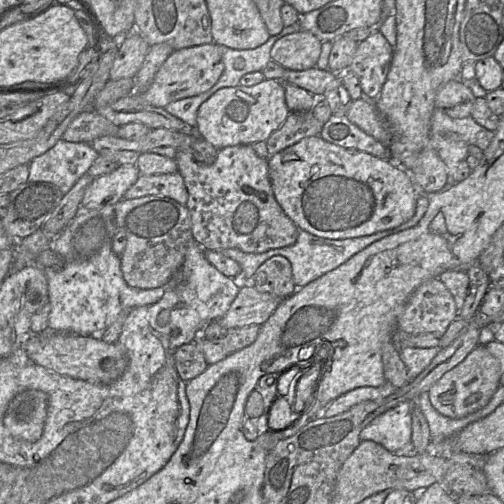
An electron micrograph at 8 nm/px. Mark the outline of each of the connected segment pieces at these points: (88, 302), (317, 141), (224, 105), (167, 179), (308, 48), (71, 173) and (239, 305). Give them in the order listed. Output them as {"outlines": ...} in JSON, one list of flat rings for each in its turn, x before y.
{"outlines":[[[114,205,92,209,84,209,80,206,76,216,51,241,49,249,63,257,64,267,61,270,43,268,48,281,48,302,51,306,47,320,48,330,82,336,97,335,110,326,125,308,134,309,150,305,163,296,165,291,163,286,139,289,130,287,125,282,121,271,120,256,112,250,112,238,117,228]],[[320,135,303,138,267,160,275,199,299,230,329,239,354,238,396,228,415,214,418,188,409,172,392,160,343,148]],[[264,79,253,86,235,86,221,88,203,102,197,112,195,131,203,139,217,149,236,145,252,145,265,141,287,119,291,111,285,101,284,82,274,79]],[[178,171,170,174,140,175,123,198,133,199,147,195,167,197,181,205,186,205,188,199,187,188]],[[306,30,279,38,270,50,271,59,285,69,306,70,316,66,322,41]],[[60,139,48,151,30,161,28,181,52,183,65,195,97,157,97,151,89,143]],[[244,282,228,311,216,321,224,331,254,324,261,326,283,299,259,292,252,283]]]}

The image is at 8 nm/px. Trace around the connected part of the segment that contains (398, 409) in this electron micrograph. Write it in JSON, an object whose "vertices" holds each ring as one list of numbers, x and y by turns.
{"vertices":[[400,403,377,416,360,432,360,440,376,442,396,455,414,453,411,440,412,403]]}

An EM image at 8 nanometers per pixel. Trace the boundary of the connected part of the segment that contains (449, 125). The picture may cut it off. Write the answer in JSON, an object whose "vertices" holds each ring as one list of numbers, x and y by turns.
{"vertices":[[436,107,431,122,431,145,446,165,448,182,442,191,447,191,456,183,458,165,469,155,469,145,486,150,495,132,478,124,471,116,453,118,443,109]]}

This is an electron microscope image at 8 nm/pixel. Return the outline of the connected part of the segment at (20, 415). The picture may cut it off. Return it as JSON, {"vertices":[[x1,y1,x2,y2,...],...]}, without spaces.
{"vertices":[[25,389,17,393,8,403,4,426,13,437,37,441,43,433,48,408,48,396,41,390]]}

